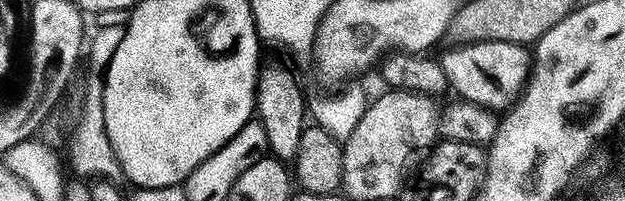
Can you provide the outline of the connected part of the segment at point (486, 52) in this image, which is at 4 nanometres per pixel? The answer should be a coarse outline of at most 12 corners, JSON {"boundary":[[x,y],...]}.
{"boundary":[[483,40],[439,55],[460,98],[504,112],[529,79],[522,44]]}

